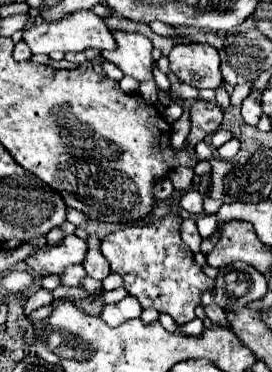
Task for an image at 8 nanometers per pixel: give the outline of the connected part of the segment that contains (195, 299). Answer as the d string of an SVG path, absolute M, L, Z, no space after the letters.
M169 212L157 224L129 224L101 240L101 254L111 264L111 272L123 276L125 288L139 300L143 308L155 308L169 314L177 324L195 320L195 308L201 304L203 292L213 288L213 280L195 264L193 252L179 238L183 218Z

